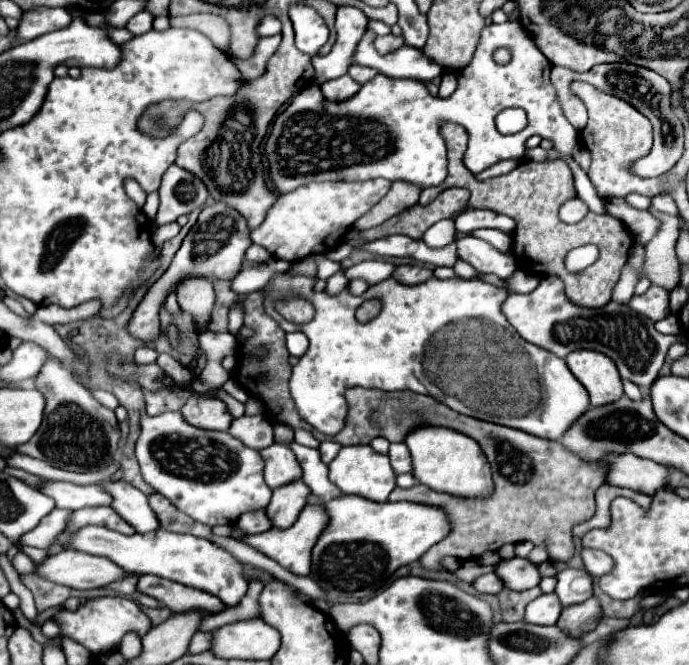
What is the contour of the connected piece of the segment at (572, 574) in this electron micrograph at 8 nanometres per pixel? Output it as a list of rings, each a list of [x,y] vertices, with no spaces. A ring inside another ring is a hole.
[[[571,568],[559,572],[555,596],[559,598],[563,608],[589,600],[593,596],[591,574],[587,574],[583,570],[571,570]]]

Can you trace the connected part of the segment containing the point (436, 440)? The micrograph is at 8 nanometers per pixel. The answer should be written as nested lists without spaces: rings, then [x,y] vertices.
[[[417,428],[407,438],[405,444],[413,456],[413,476],[429,486],[435,492],[447,492],[451,496],[463,498],[479,498],[489,496],[493,488],[491,468],[487,458],[483,456],[481,446],[469,436],[447,430],[447,428]]]

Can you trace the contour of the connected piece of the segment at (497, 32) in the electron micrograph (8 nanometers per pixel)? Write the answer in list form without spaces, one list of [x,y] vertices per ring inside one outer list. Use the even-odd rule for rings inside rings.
[[[515,20],[505,24],[487,24],[481,30],[481,38],[475,48],[473,60],[467,68],[459,72],[459,86],[449,98],[431,96],[423,82],[407,80],[407,78],[397,80],[397,78],[377,74],[373,80],[363,84],[353,98],[345,102],[327,102],[319,90],[319,84],[313,82],[307,88],[303,88],[303,92],[293,96],[287,108],[281,114],[277,114],[271,124],[271,134],[265,142],[269,178],[279,194],[287,194],[309,182],[369,180],[379,176],[391,182],[395,180],[409,182],[419,188],[439,186],[445,180],[445,172],[447,172],[447,148],[445,148],[445,140],[437,132],[437,126],[441,122],[459,122],[461,126],[467,128],[469,144],[465,152],[465,166],[473,174],[489,168],[499,160],[509,160],[509,158],[521,160],[525,154],[525,142],[533,134],[551,140],[553,150],[565,156],[571,156],[573,148],[577,146],[577,130],[567,122],[567,118],[561,112],[561,106],[555,98],[555,88],[549,80],[549,72],[551,72],[551,62],[541,54],[537,44]],[[499,48],[509,48],[511,52],[511,60],[503,66],[493,60],[493,52]],[[509,106],[523,108],[527,112],[529,124],[525,130],[513,136],[503,136],[495,128],[495,116]]]

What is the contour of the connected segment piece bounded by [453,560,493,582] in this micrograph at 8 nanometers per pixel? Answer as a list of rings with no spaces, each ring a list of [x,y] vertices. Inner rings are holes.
[[[469,560],[469,562],[463,562],[463,566],[453,572],[453,576],[463,582],[473,582],[477,576],[481,576],[485,572],[493,572],[493,566],[483,566],[477,560]]]

